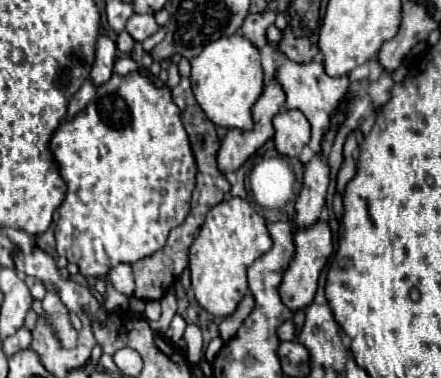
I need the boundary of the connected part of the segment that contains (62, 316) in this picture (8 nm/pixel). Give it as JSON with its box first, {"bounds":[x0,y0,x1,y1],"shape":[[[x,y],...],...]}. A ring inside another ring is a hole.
{"bounds":[42,291,78,347],"shape":[[[48,291],[46,297],[42,299],[42,307],[44,307],[44,315],[46,319],[52,323],[56,335],[60,337],[64,347],[74,347],[76,345],[76,337],[78,333],[74,331],[74,327],[70,325],[68,319],[68,309],[64,307],[64,303],[60,301],[60,297],[54,291]]]}

